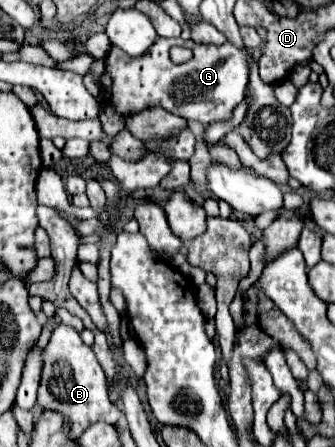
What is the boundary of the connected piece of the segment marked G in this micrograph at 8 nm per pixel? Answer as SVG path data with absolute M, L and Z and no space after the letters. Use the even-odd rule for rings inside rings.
M159 38L155 48L151 48L151 52L139 60L131 60L123 50L111 48L105 58L105 74L101 82L105 100L113 104L121 116L143 108L161 106L167 112L187 120L211 124L211 120L225 120L231 116L235 104L245 98L247 80L247 52L231 42L221 46L201 46L193 40L185 42L183 38ZM173 46L185 46L193 50L193 58L185 64L173 64L169 58L169 50Z

